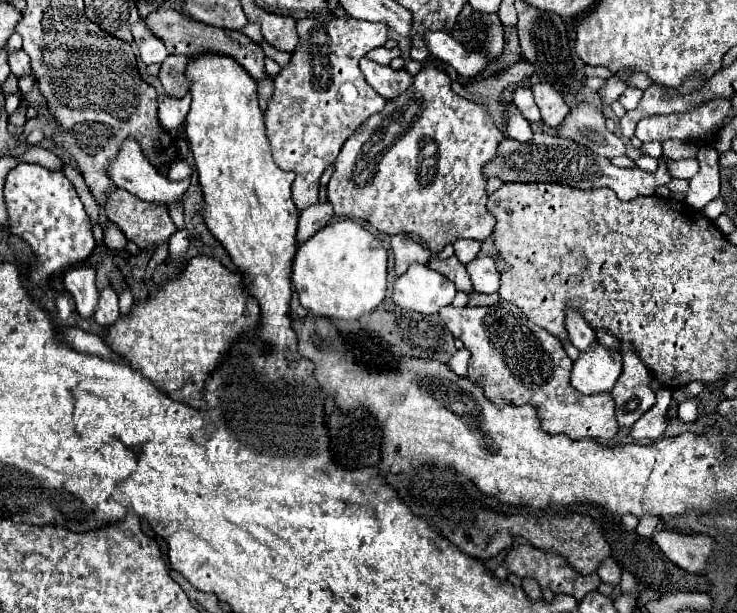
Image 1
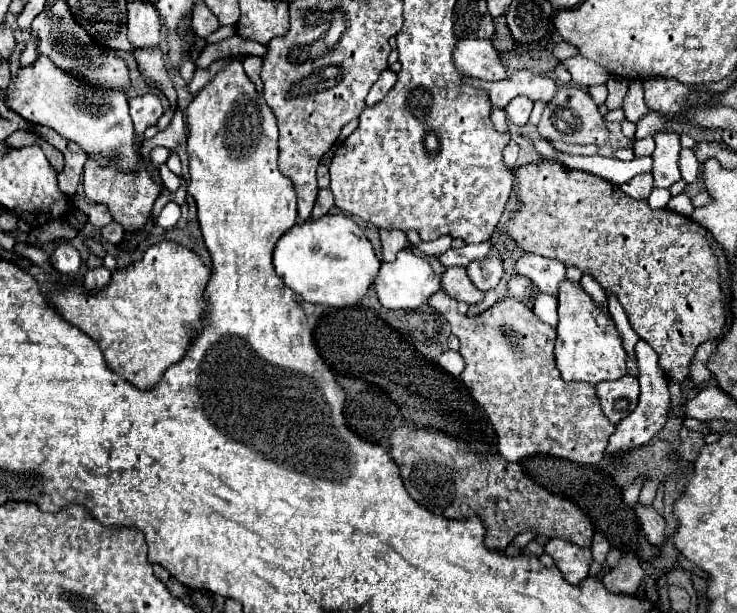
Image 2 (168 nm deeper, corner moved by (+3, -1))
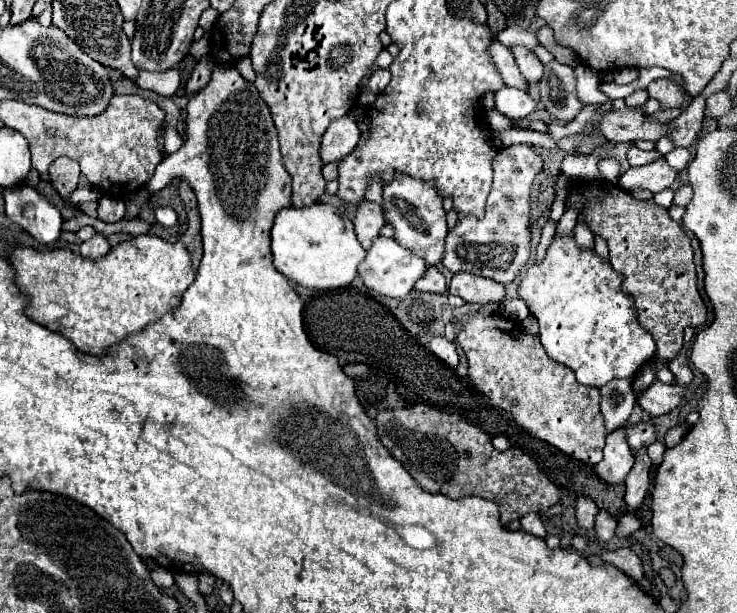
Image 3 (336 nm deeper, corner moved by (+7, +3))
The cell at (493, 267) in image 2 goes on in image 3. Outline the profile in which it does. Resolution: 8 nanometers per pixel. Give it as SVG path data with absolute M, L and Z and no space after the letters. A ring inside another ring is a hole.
M510 146L494 156L494 184L486 200L484 218L460 216L456 226L446 234L442 264L452 272L470 272L496 280L512 282L530 258L530 200L536 174L542 172L542 156L532 146Z

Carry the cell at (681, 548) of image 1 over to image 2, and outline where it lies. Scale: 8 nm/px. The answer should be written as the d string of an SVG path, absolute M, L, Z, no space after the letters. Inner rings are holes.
M636 504L636 514L640 518L642 530L646 534L646 538L650 540L650 544L654 546L662 546L666 542L666 520L650 506L650 508L642 508L640 504Z

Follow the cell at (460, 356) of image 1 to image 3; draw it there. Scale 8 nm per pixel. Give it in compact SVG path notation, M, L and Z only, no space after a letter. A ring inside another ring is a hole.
M434 336L434 340L430 340L428 348L430 348L432 354L436 354L440 360L444 360L450 368L456 368L458 366L460 356L456 352L456 344L454 342L446 340L444 336Z

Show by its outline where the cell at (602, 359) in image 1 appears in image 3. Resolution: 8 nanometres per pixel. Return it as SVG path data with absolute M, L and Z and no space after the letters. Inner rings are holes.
M554 234L540 262L528 266L518 296L538 320L548 356L574 370L584 386L604 386L616 378L634 378L656 352L654 338L638 324L636 304L622 288L624 276L604 262L594 248L576 244L574 234Z

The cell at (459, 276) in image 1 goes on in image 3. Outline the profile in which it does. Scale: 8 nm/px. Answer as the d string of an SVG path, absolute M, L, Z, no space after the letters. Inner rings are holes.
M460 272L452 276L450 282L450 294L460 296L464 302L478 302L478 304L496 304L502 302L506 296L506 290L502 284L474 276L468 272Z

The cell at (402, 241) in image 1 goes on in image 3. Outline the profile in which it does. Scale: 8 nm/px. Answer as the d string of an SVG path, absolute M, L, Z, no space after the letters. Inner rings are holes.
M366 200L366 202L358 204L352 222L354 222L354 230L356 230L356 236L358 236L360 244L368 250L372 240L380 234L380 228L384 226L382 208L378 204Z

